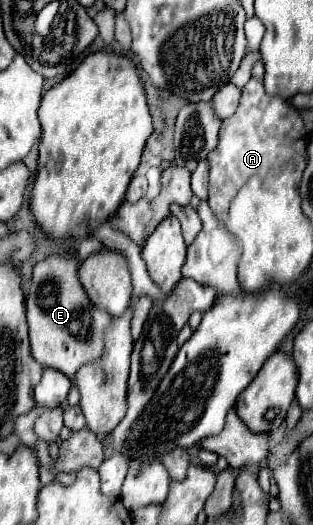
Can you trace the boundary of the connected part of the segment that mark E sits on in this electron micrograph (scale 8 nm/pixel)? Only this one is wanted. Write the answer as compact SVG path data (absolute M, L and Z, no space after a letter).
M73 253L49 255L33 267L27 291L27 323L31 355L41 367L59 369L67 377L73 377L79 367L99 359L103 329L109 321L109 313L91 305L85 289L81 287Z

